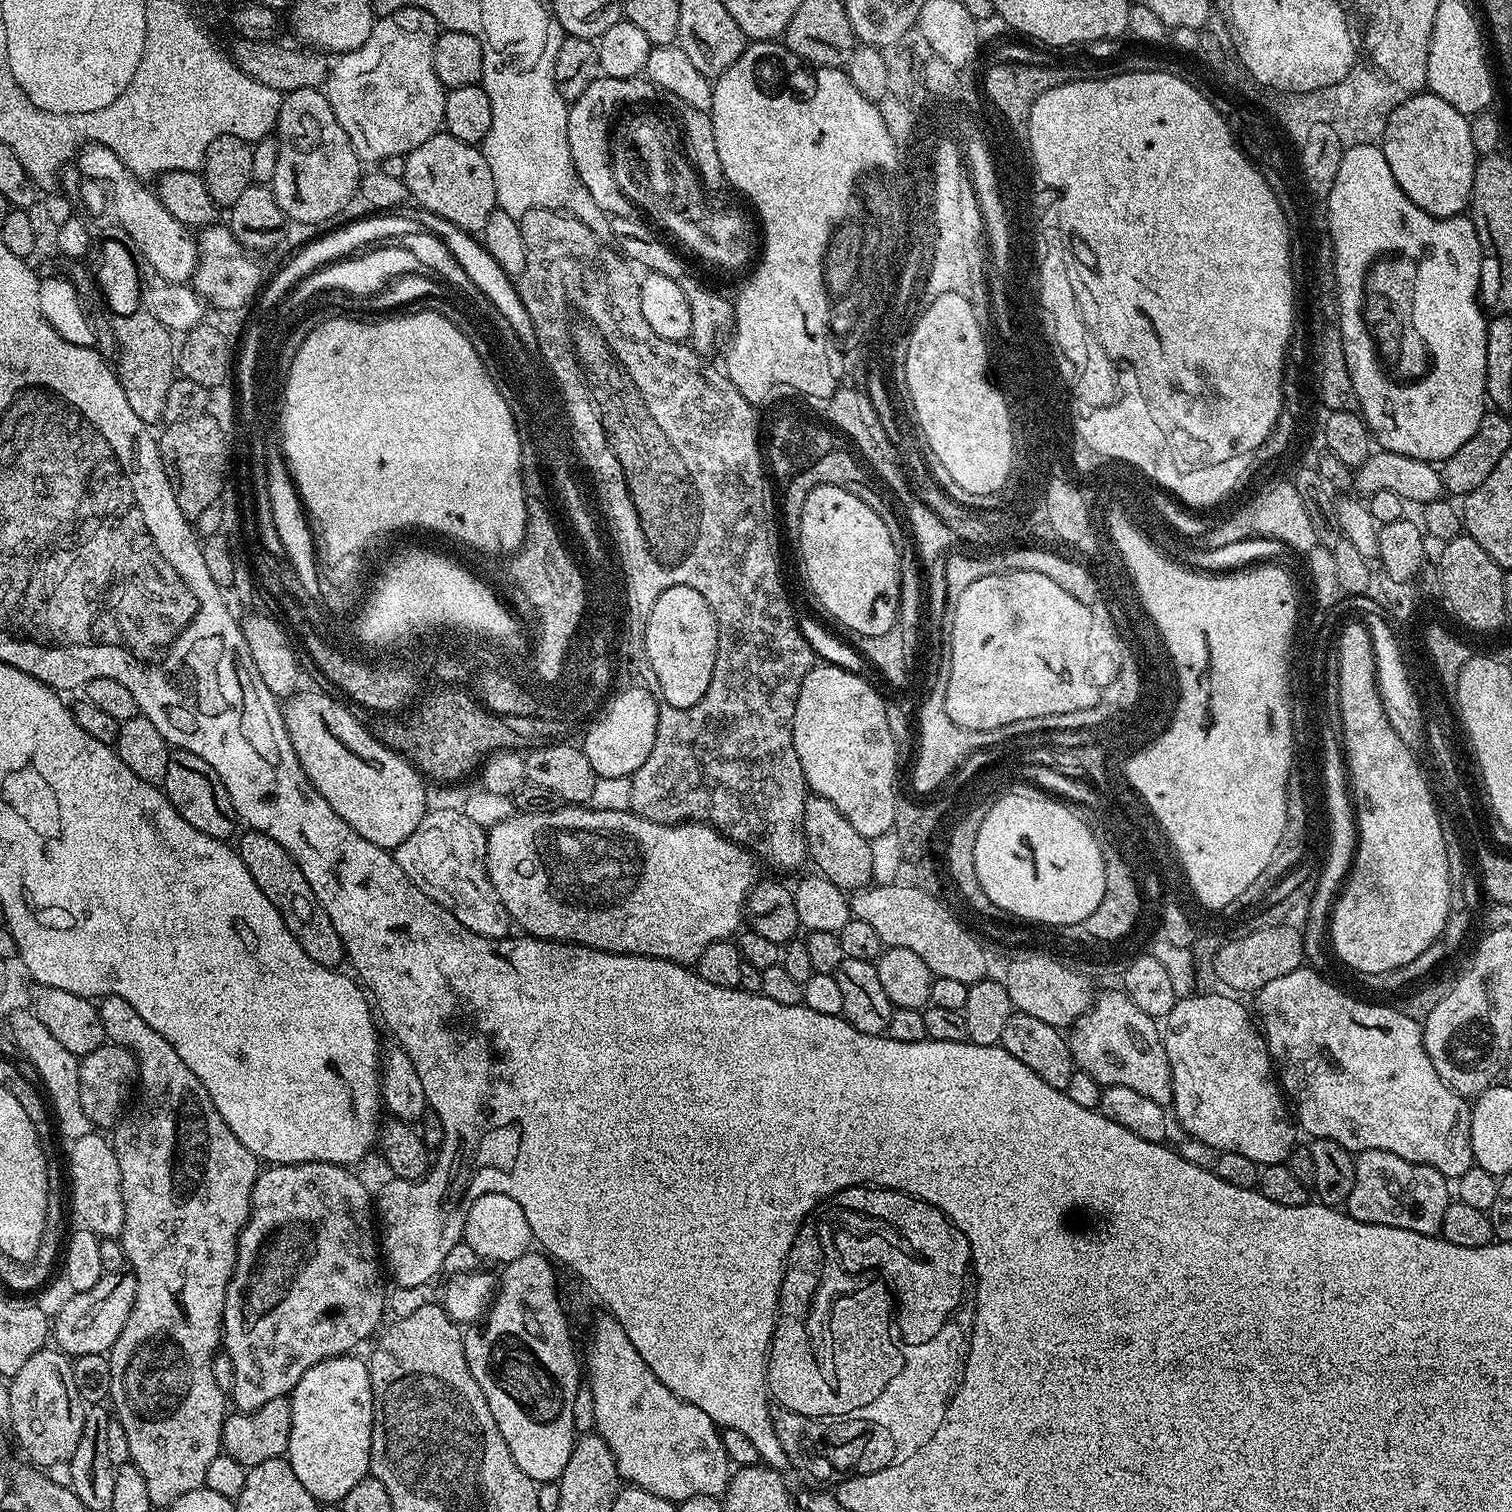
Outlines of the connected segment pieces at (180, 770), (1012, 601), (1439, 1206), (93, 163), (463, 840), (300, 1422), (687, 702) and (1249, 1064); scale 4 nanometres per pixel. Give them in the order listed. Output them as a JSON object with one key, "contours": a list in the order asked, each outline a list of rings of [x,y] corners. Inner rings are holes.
{"contours":[[[[172,748],[169,751],[162,791],[174,810],[178,810],[194,830],[202,830],[202,834],[210,838],[227,841],[228,835],[238,825],[236,811],[230,802],[230,794],[226,794],[226,786],[222,786],[222,778],[214,774],[214,766],[210,766],[210,762],[198,758],[198,754],[190,754],[190,750]]],[[[997,571],[986,578],[978,578],[974,586],[962,590],[954,610],[954,620],[950,627],[952,634],[952,653],[946,656],[946,671],[948,673],[948,685],[946,686],[946,714],[950,714],[950,722],[954,722],[963,728],[969,728],[975,732],[991,732],[996,727],[1006,726],[1007,723],[1023,725],[1025,722],[1040,722],[1045,718],[1051,718],[1062,714],[1084,714],[1087,708],[1092,708],[1099,702],[1102,692],[1092,684],[1087,666],[1087,654],[1089,653],[1089,637],[1091,610],[1078,598],[1070,598],[1062,586],[1050,582],[1037,572],[1009,572]]],[[[1366,1150],[1356,1156],[1354,1190],[1346,1211],[1358,1222],[1414,1230],[1414,1234],[1434,1236],[1442,1226],[1442,1214],[1450,1203],[1450,1180],[1430,1166],[1406,1162],[1386,1150]]],[[[89,142],[80,149],[78,153],[78,163],[84,167],[84,172],[89,176],[98,178],[104,182],[111,193],[110,202],[115,207],[115,213],[119,217],[115,221],[119,227],[124,227],[123,235],[130,241],[131,247],[146,261],[166,282],[175,284],[188,284],[194,273],[196,273],[196,261],[198,259],[198,249],[196,246],[196,236],[162,206],[160,199],[156,197],[155,191],[148,188],[143,179],[135,176],[130,169],[106,146]]],[[[459,807],[440,808],[425,812],[422,822],[418,822],[418,830],[406,838],[394,850],[398,866],[438,906],[450,910],[466,930],[475,936],[485,936],[491,940],[503,940],[509,935],[508,927],[514,921],[502,906],[502,898],[498,898],[498,890],[494,890],[494,882],[490,882],[486,870],[486,850],[488,849],[488,833],[473,819],[468,818]]],[[[356,1354],[331,1356],[329,1360],[318,1362],[298,1378],[298,1386],[290,1394],[292,1402],[292,1425],[286,1459],[298,1474],[298,1482],[310,1490],[317,1502],[335,1504],[346,1498],[358,1482],[369,1475],[370,1442],[372,1441],[372,1387],[368,1365]]],[[[674,586],[664,593],[659,603],[651,604],[642,631],[645,657],[658,682],[661,701],[670,708],[688,709],[705,696],[706,687],[713,677],[714,662],[717,658],[717,622],[715,612],[698,590],[688,586]]],[[[1224,995],[1228,996],[1188,996],[1185,1000],[1184,997],[1177,999],[1175,1006],[1170,1010],[1170,1014],[1166,1018],[1166,1023],[1163,1025],[1162,1035],[1164,1038],[1164,1049],[1166,1050],[1166,1058],[1170,1062],[1170,1070],[1172,1071],[1171,1107],[1173,1109],[1176,1108],[1176,1116],[1174,1112],[1175,1123],[1177,1120],[1177,1122],[1188,1131],[1186,1133],[1189,1137],[1216,1148],[1219,1153],[1233,1152],[1234,1154],[1242,1154],[1246,1158],[1250,1158],[1250,1162],[1261,1166],[1285,1163],[1288,1155],[1292,1153],[1293,1148],[1297,1147],[1298,1140],[1296,1140],[1296,1132],[1298,1133],[1298,1128],[1294,1123],[1293,1113],[1290,1111],[1289,1101],[1286,1099],[1277,1073],[1274,1071],[1272,1055],[1268,1053],[1268,1042],[1264,1039],[1257,1021],[1254,1019],[1253,1013],[1251,1011],[1248,1013],[1247,1010],[1236,1001],[1239,999],[1237,999],[1235,995]]]]}

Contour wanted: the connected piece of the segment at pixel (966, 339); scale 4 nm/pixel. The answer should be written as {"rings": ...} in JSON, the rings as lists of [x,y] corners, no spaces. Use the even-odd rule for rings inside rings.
{"rings":[[[944,293],[935,298],[933,304],[921,314],[913,328],[912,336],[908,337],[905,374],[906,385],[909,387],[910,398],[913,399],[917,422],[920,424],[923,443],[926,445],[927,451],[933,452],[938,458],[938,462],[942,462],[942,466],[946,466],[950,479],[958,482],[958,486],[963,486],[970,492],[989,492],[992,494],[992,488],[1002,490],[1000,484],[1004,484],[1004,476],[1008,476],[1008,452],[1012,452],[1012,444],[1008,444],[1008,416],[1004,416],[1004,404],[1000,404],[1000,396],[996,396],[996,392],[992,392],[992,388],[988,388],[988,384],[984,384],[984,350],[979,348],[981,339],[982,333],[978,328],[977,319],[974,318],[974,310],[970,303],[966,302],[966,299],[959,294]]]}

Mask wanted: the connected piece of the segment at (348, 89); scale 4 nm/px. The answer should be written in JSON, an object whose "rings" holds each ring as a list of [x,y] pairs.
{"rings":[[[403,8],[391,12],[389,16],[380,16],[373,23],[370,38],[366,38],[362,46],[337,55],[329,67],[328,78],[322,85],[324,97],[330,102],[334,118],[338,118],[338,126],[346,130],[361,161],[383,162],[391,156],[407,156],[422,146],[426,138],[444,128],[446,89],[438,74],[434,74],[432,61],[432,41],[437,28],[436,19],[421,8]]]}

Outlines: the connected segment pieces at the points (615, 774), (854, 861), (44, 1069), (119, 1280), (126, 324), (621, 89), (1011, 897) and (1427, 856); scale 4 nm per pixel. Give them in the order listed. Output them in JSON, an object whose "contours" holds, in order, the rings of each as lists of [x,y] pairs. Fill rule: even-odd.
{"contours":[[[[646,690],[617,692],[612,696],[614,702],[612,712],[604,719],[603,724],[596,728],[588,737],[590,766],[594,766],[597,776],[602,778],[622,778],[631,776],[650,758],[650,750],[654,750],[654,738],[658,730],[658,714],[661,705],[653,693]]],[[[812,794],[804,802],[804,837],[808,847],[808,860],[816,863],[815,871],[825,876],[845,894],[866,888],[868,870],[872,867],[864,837],[846,822],[836,806],[826,798]]],[[[31,1007],[16,1008],[8,1016],[8,1028],[12,1031],[12,1040],[20,1047],[20,1052],[32,1063],[34,1071],[40,1075],[39,1083],[46,1093],[47,1103],[50,1105],[51,1115],[54,1117],[54,1124],[60,1127],[60,1132],[68,1142],[93,1135],[93,1124],[83,1113],[79,1105],[78,1072],[80,1061],[77,1056],[70,1054],[46,1026],[36,1017]],[[48,1091],[48,1092],[47,1092]]],[[[130,1270],[109,1272],[89,1292],[72,1292],[69,1300],[54,1312],[54,1344],[65,1356],[107,1354],[134,1306],[136,1275]]],[[[143,310],[129,316],[117,316],[112,325],[116,331],[118,345],[118,359],[114,367],[126,394],[126,402],[130,402],[130,410],[134,410],[134,414],[138,414],[144,424],[155,425],[155,420],[163,421],[166,394],[170,391],[174,379],[173,333],[169,332],[166,326],[162,326],[162,322],[154,318],[154,314]]],[[[601,74],[597,80],[590,82],[579,98],[571,101],[568,109],[568,141],[570,142],[570,158],[574,162],[576,179],[579,184],[590,190],[590,198],[610,218],[613,216],[629,217],[628,199],[621,193],[617,179],[608,176],[608,152],[604,152],[604,141],[607,138],[606,122],[609,121],[612,107],[616,100],[627,100],[639,96],[652,96],[656,85],[647,78],[610,78]]],[[[1010,791],[1001,795],[990,807],[978,826],[974,842],[976,865],[982,870],[984,889],[992,896],[1001,913],[1037,916],[1038,918],[1078,918],[1098,910],[1106,890],[1106,870],[1102,850],[1087,823],[1080,821],[1067,803],[1048,794],[1031,796],[1028,792]]],[[[1360,623],[1354,628],[1354,636],[1344,636],[1344,707],[1341,716],[1341,724],[1338,727],[1342,737],[1343,757],[1346,761],[1347,782],[1350,785],[1351,799],[1354,801],[1355,825],[1358,829],[1358,843],[1355,845],[1355,857],[1351,863],[1351,869],[1347,874],[1346,883],[1335,901],[1330,915],[1330,937],[1335,959],[1346,967],[1353,968],[1353,973],[1379,974],[1383,971],[1394,970],[1396,967],[1406,966],[1408,962],[1417,958],[1427,947],[1430,947],[1450,924],[1450,881],[1447,872],[1450,867],[1450,847],[1443,841],[1440,814],[1436,812],[1436,805],[1430,800],[1428,788],[1416,788],[1416,782],[1412,780],[1412,774],[1408,772],[1408,766],[1404,764],[1404,756],[1400,756],[1398,748],[1392,748],[1392,732],[1387,727],[1390,718],[1386,718],[1386,710],[1382,706],[1382,698],[1378,694],[1378,682],[1376,681],[1376,659],[1374,658],[1374,646],[1372,635],[1367,627]]]]}

